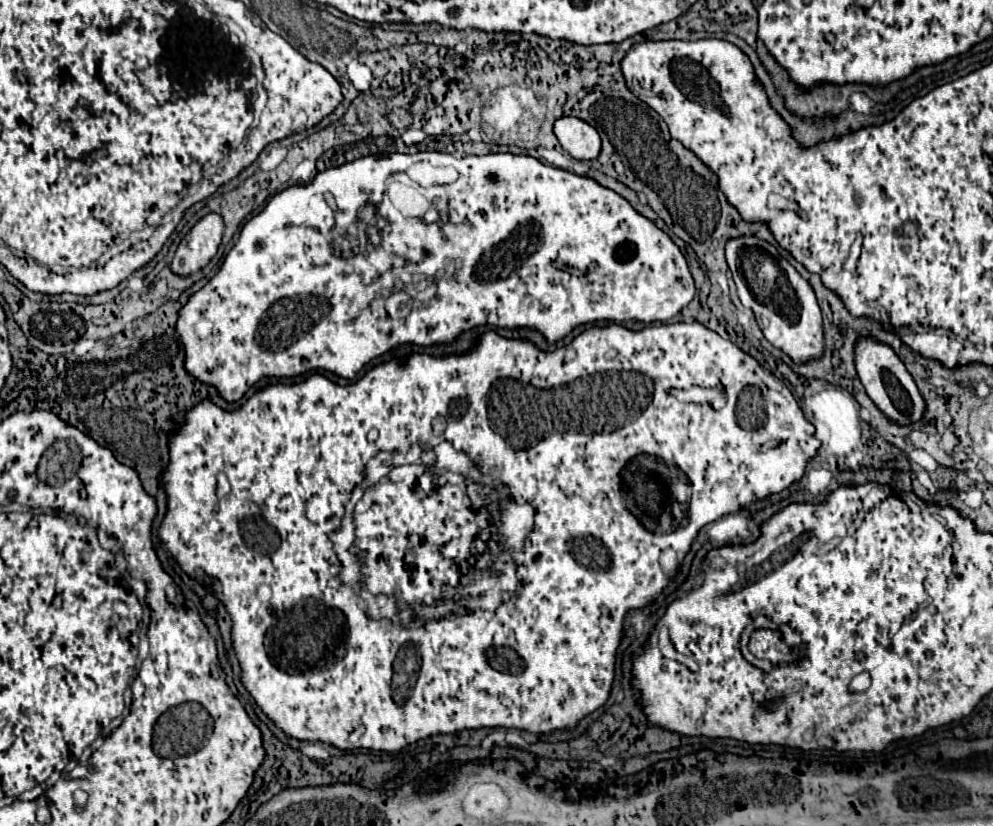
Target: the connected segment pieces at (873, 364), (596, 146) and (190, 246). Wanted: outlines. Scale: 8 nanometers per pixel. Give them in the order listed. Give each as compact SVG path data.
M871 334L859 336L855 340L855 368L857 368L857 374L863 382L869 398L873 398L873 402L877 402L877 406L889 418L893 418L893 422L909 424L909 422L917 422L921 418L921 414L925 410L925 402L913 382L911 374L907 372L907 368L897 358L897 354L893 352L891 346L887 346L885 342L879 342Z
M561 116L555 120L555 136L577 160L597 158L601 152L601 138L593 126L577 116Z
M211 212L203 216L177 246L171 270L179 276L187 276L201 270L215 256L223 236L223 228L223 218L219 214Z

